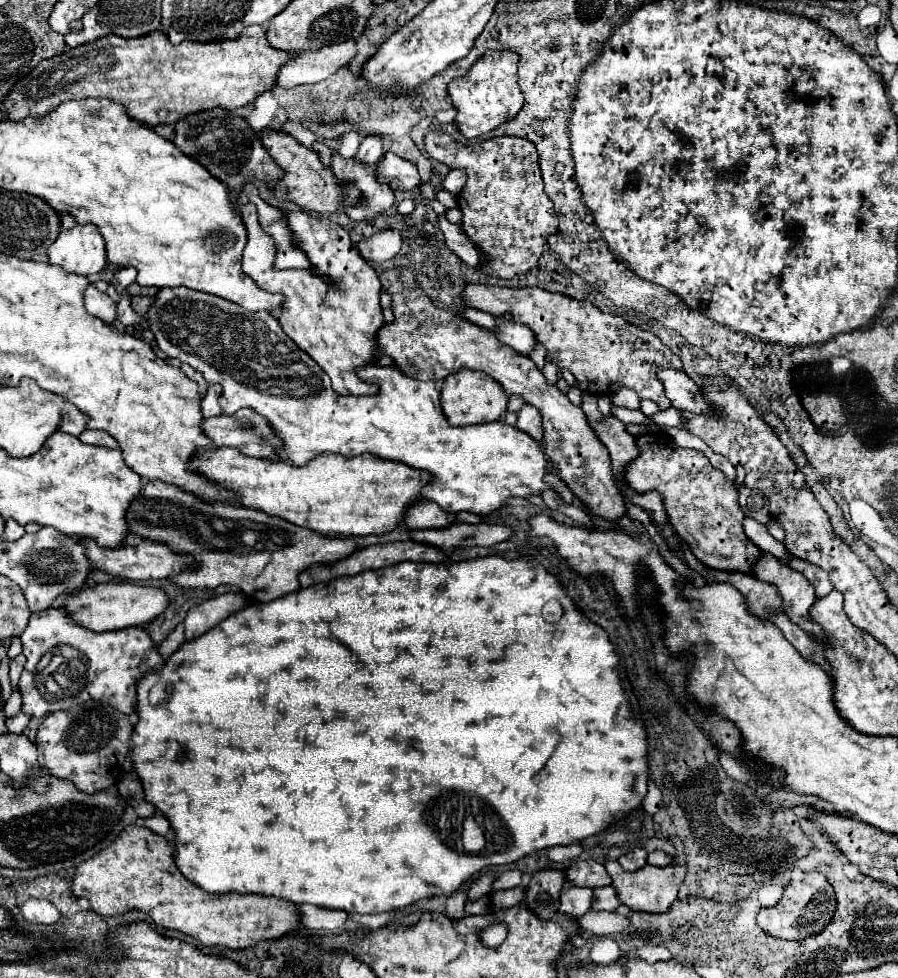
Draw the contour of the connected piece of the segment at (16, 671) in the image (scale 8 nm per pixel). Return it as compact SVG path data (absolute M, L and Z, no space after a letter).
M19 655L11 661L11 687L17 687L17 683L19 683L19 675L21 675L21 671L23 671L23 665L25 665L25 659L23 659L23 655Z

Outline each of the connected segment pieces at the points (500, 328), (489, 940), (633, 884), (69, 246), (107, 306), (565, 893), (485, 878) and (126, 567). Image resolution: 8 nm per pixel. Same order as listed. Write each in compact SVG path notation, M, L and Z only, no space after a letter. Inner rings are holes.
M505 317L499 319L499 323L497 323L493 333L497 335L499 341L503 341L505 345L509 345L511 349L515 349L517 353L523 353L523 355L529 355L529 351L535 345L533 331L527 325L515 323L515 321L505 319Z
M491 925L489 929L485 929L485 933L481 933L481 941L485 941L485 945L489 947L497 947L505 941L507 937L507 929L505 925Z
M607 861L605 869L613 879L611 885L617 891L619 901L633 911L647 911L647 913L665 913L671 907L671 903L677 899L679 883L685 879L685 873L687 873L685 865L669 865L669 867L645 865L643 869L629 873L617 861Z
M75 225L73 229L61 231L55 243L47 249L47 257L51 265L61 265L67 273L81 273L81 275L101 273L107 265L105 241L101 241L101 235L91 225Z
M93 285L89 287L89 291L85 291L85 307L89 313L101 317L107 323L117 321L117 303L105 293L97 291Z
M563 887L559 913L565 913L571 917L583 917L591 909L591 903L593 903L593 891L591 889Z
M483 873L477 881L471 883L471 889L467 891L469 901L477 901L479 897L487 895L491 891L491 885L493 885L493 875L491 873Z
M127 535L119 547L109 547L109 549L101 549L93 539L83 539L83 547L85 547L85 557L89 557L89 563L93 569L105 571L113 577L121 577L121 579L129 579L129 581L147 581L147 579L161 579L161 577L171 577L173 573L179 573L181 569L185 569L187 565L193 563L193 557L183 557L173 553L167 545L163 543L155 543L155 541L145 541L137 535Z

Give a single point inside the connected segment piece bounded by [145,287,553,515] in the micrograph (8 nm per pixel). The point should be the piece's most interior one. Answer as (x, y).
(475, 468)

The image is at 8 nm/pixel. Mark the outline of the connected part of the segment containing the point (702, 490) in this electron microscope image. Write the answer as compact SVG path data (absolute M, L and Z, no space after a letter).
M663 431L639 435L637 447L641 453L625 467L625 485L635 493L661 493L669 523L675 533L687 541L699 561L715 569L741 569L743 573L749 573L761 551L743 533L745 513L739 507L737 487L719 469L713 469L701 451L673 445L669 435Z

